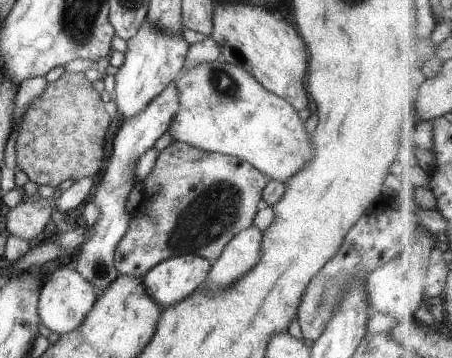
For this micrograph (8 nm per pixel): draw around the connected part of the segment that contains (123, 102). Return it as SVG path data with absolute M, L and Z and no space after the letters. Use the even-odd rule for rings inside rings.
M145 21L138 31L127 39L127 50L122 65L117 68L114 77L112 98L122 121L136 115L154 99L166 84L174 82L184 71L183 59L188 44L182 36L167 36Z

